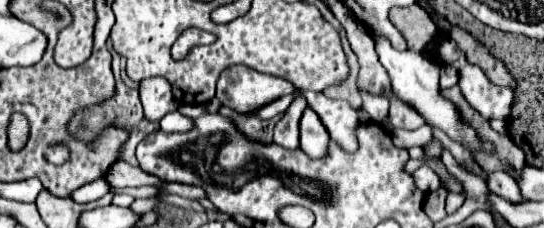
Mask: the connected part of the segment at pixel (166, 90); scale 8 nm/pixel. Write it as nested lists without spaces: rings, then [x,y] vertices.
[[[153,77],[142,81],[142,106],[144,118],[158,122],[168,112],[176,110],[176,102],[172,98],[170,83],[162,77]]]

